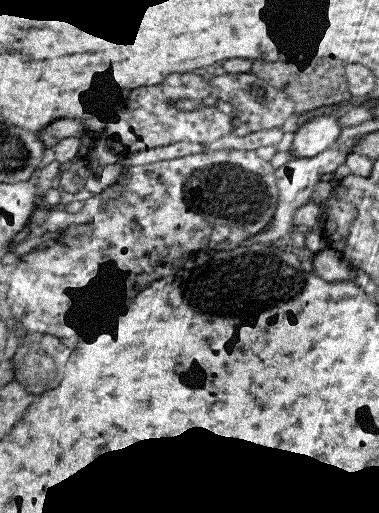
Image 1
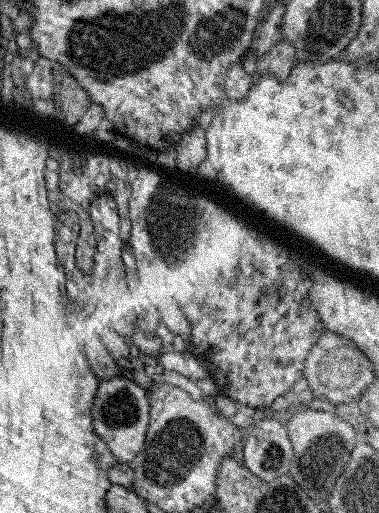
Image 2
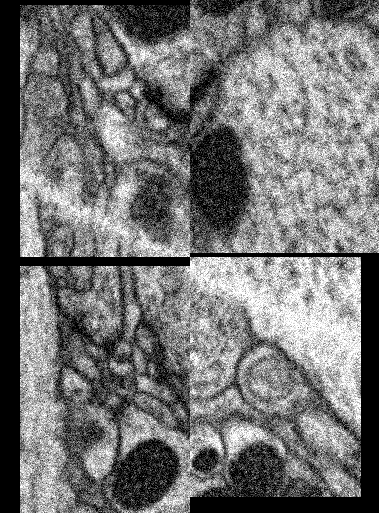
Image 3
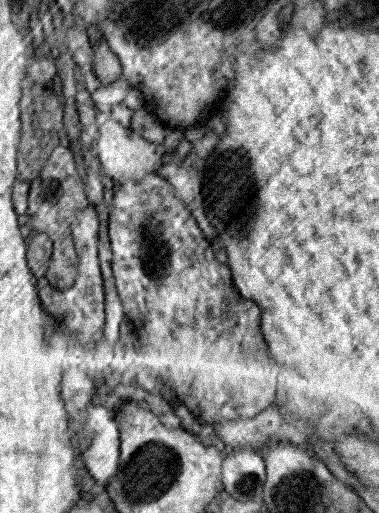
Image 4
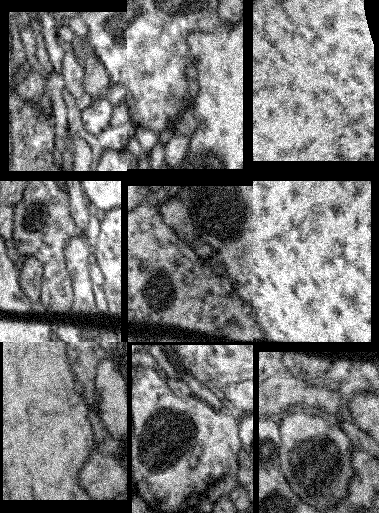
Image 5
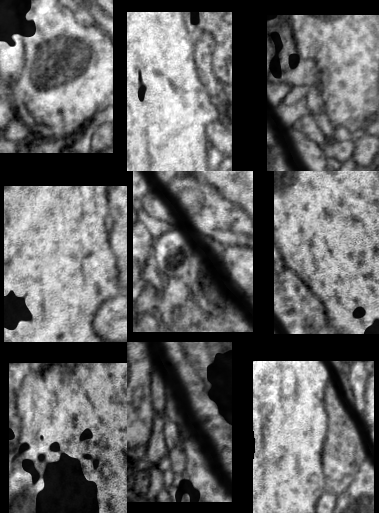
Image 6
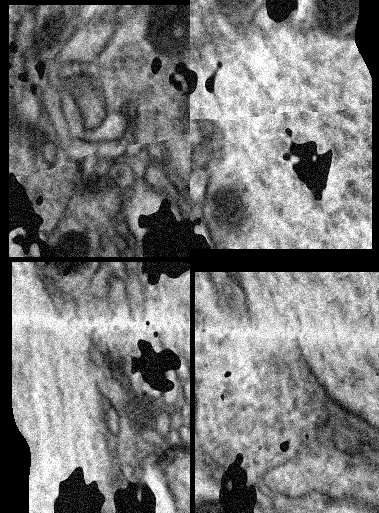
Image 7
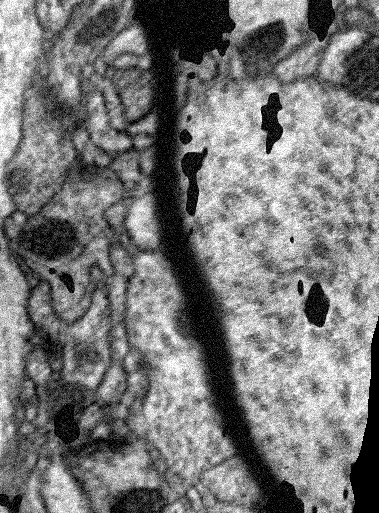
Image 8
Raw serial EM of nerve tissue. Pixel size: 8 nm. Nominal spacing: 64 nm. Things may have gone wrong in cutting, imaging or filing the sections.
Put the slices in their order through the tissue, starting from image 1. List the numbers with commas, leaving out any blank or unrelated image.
1, 2, 3, 4, 5, 6, 7, 8

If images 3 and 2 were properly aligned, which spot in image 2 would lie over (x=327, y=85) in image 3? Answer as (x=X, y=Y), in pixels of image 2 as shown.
(x=312, y=128)

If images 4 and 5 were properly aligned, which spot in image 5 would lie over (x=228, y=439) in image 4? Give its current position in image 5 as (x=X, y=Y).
(x=237, y=401)

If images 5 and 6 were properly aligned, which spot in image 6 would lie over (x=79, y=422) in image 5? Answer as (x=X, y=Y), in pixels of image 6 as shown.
(x=106, y=265)

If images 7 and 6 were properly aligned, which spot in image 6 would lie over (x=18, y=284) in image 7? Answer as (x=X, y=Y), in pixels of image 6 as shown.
(x=159, y=17)

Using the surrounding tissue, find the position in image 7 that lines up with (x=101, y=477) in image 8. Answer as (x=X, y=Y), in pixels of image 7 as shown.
(x=184, y=482)

